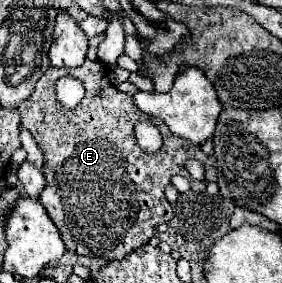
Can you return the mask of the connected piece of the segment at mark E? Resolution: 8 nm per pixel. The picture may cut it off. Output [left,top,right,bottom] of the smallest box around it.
[18,59,216,261]

